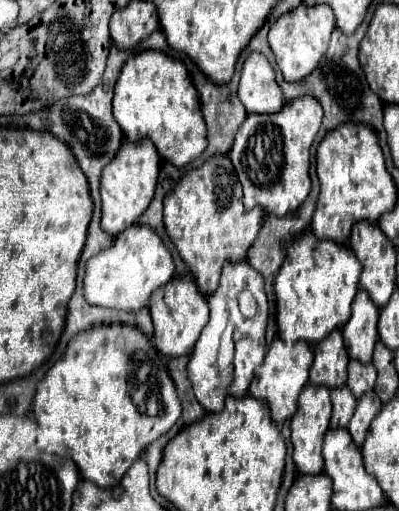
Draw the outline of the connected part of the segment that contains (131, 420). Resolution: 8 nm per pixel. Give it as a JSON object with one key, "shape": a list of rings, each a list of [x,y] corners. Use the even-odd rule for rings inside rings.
{"shape":[[[100,325],[74,335],[64,357],[56,361],[56,365],[38,383],[34,397],[38,449],[74,461],[80,475],[98,487],[112,487],[120,483],[128,467],[142,455],[142,451],[172,429],[180,413],[182,405],[166,363],[158,357],[148,337],[140,329],[128,325]]]}

